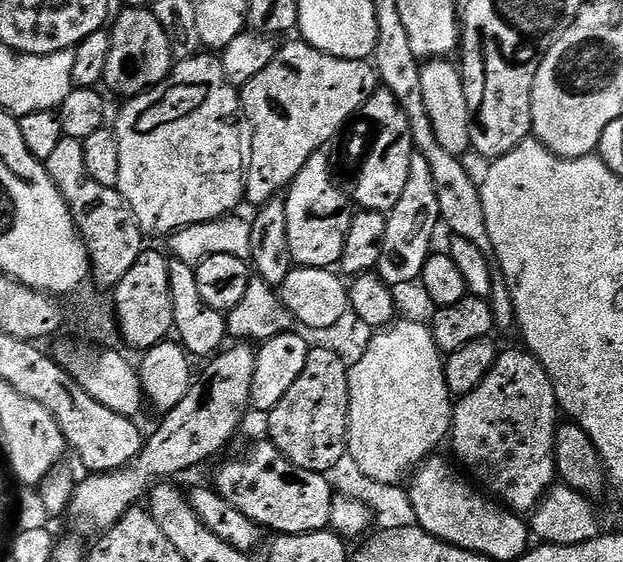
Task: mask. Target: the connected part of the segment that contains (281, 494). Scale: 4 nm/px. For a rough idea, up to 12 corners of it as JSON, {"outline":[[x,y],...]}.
{"outline":[[262,439],[215,488],[262,530],[330,528],[335,490]]}

